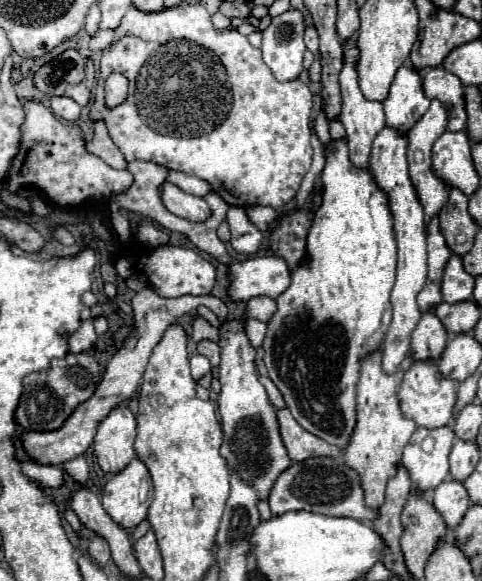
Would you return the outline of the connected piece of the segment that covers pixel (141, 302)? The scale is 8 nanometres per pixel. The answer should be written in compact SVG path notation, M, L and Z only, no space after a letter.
M142 288L140 292L134 294L132 298L132 310L134 310L134 328L130 330L130 334L126 336L122 348L110 358L106 370L104 370L104 378L98 384L96 392L92 394L92 398L88 398L86 402L82 402L82 406L78 406L78 410L74 410L74 414L62 424L62 428L54 430L54 432L26 432L20 436L20 442L26 450L26 454L38 462L38 464L64 464L80 454L84 454L88 450L88 446L92 444L94 436L96 436L96 428L98 424L108 416L108 412L112 408L116 408L118 404L126 402L132 398L132 394L138 390L140 378L144 374L146 362L154 350L154 346L162 340L166 328L176 322L180 316L184 314L194 314L196 308L204 304L208 306L218 318L220 322L226 320L228 308L224 306L222 300L214 298L214 296L180 296L180 298L160 298L152 292L152 288Z

